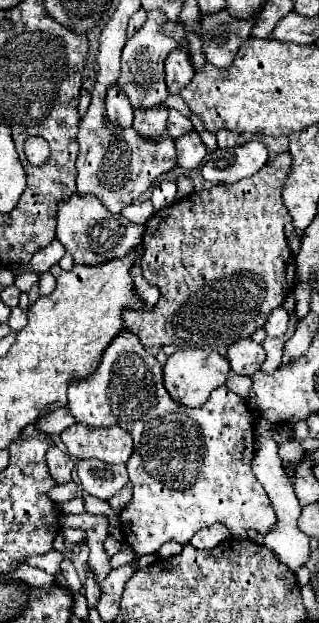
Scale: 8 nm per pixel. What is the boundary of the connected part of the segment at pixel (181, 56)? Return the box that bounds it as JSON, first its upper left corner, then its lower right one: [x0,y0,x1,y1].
[166,48,194,94]

